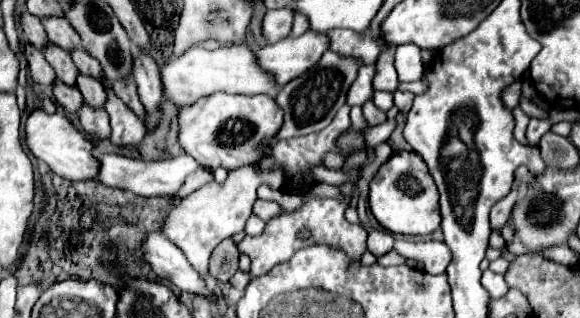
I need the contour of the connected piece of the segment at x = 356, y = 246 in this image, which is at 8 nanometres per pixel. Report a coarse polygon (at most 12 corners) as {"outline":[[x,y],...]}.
{"outline":[[309,200],[273,218],[237,248],[261,276],[297,248],[327,244],[353,262],[367,230],[345,220],[345,202]]}

